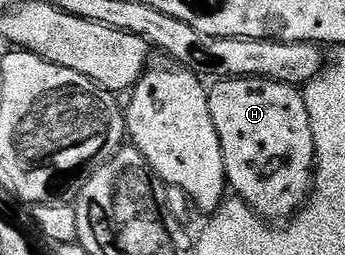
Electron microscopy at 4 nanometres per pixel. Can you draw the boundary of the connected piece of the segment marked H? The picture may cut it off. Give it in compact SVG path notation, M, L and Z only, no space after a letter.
M258 76L222 78L215 84L218 85L209 89L210 109L224 150L224 170L229 187L238 191L235 192L237 199L249 204L263 218L278 222L281 216L293 217L312 191L315 166L312 122L308 118L308 106L304 106L301 91L293 84L262 80Z

